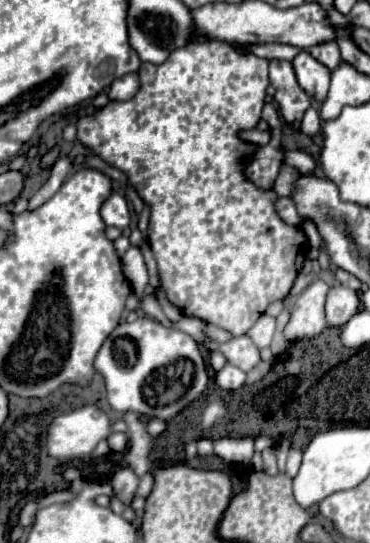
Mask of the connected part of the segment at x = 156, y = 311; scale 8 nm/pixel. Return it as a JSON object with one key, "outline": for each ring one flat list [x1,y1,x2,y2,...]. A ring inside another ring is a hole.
{"outline":[[153,294,143,296,143,298,139,300,139,308,141,308,147,316,153,316,155,320,161,320,165,326,169,326,169,320,167,320,167,316,163,314,163,310,161,310,161,306,159,306,159,302,157,302,157,298,155,298]]}

